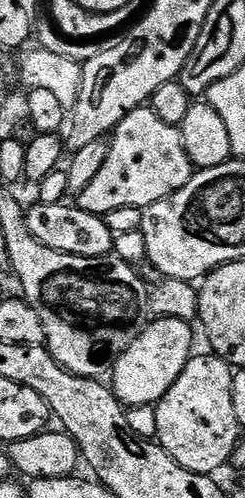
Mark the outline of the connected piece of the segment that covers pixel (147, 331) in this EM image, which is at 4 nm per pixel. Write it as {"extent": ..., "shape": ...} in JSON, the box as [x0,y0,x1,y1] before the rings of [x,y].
{"extent":[111,318,194,407],"shape":[[[159,318],[150,323],[150,326],[148,323],[127,350],[119,356],[111,371],[111,389],[126,407],[151,406],[160,402],[162,396],[171,388],[171,384],[179,380],[194,349],[194,327],[190,323],[170,318]]]}

